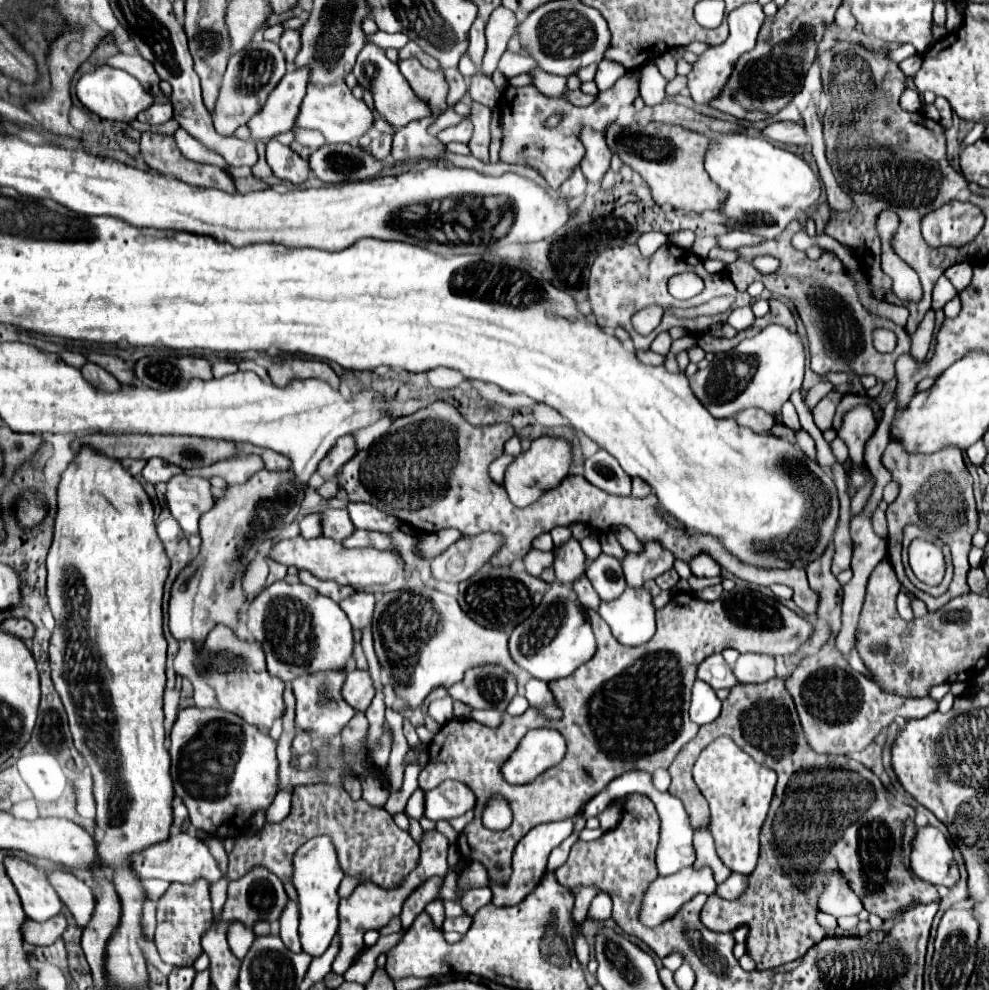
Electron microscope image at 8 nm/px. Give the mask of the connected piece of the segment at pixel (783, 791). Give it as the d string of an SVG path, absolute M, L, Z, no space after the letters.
M779 676L767 680L765 684L735 686L729 692L727 700L723 700L723 710L719 718L713 724L701 726L697 736L681 748L681 752L669 766L669 774L673 780L669 792L683 802L685 810L689 812L693 830L699 830L709 822L710 810L707 800L703 798L697 784L693 782L691 768L697 756L701 754L701 750L719 736L729 736L733 742L739 744L743 752L747 752L757 762L773 768L779 776L771 810L761 832L761 854L759 854L757 870L749 876L749 890L735 902L721 902L719 896L709 896L701 910L701 922L713 932L735 930L741 924L749 924L747 954L755 960L757 970L769 970L787 964L791 960L797 960L815 942L823 940L829 934L825 928L817 924L815 920L817 904L813 904L813 896L821 892L823 888L821 878L825 878L827 872L839 870L841 876L847 878L851 890L861 898L863 908L871 908L871 914L877 914L883 920L895 912L901 912L903 908L909 908L911 904L929 904L939 900L937 888L917 878L903 862L901 846L911 846L911 842L917 836L913 806L901 804L881 784L881 780L863 764L847 756L821 756L809 750L809 746L805 744L805 736L801 732L793 698L785 686L785 678Z

